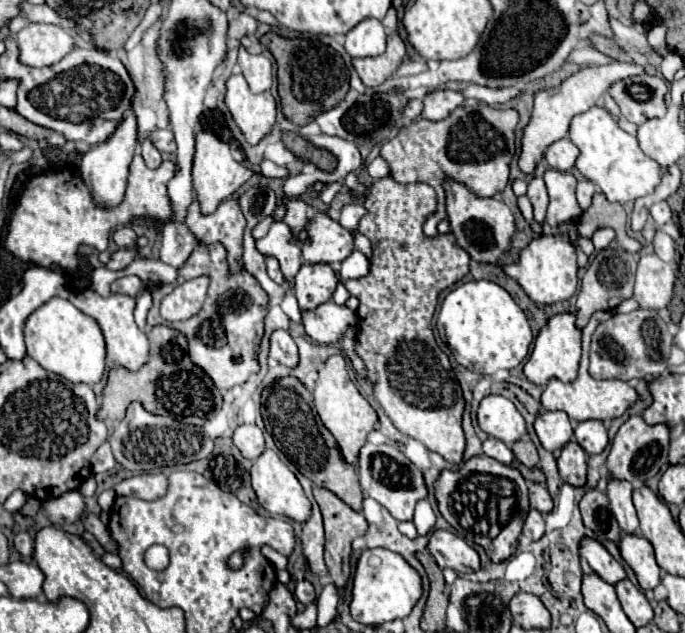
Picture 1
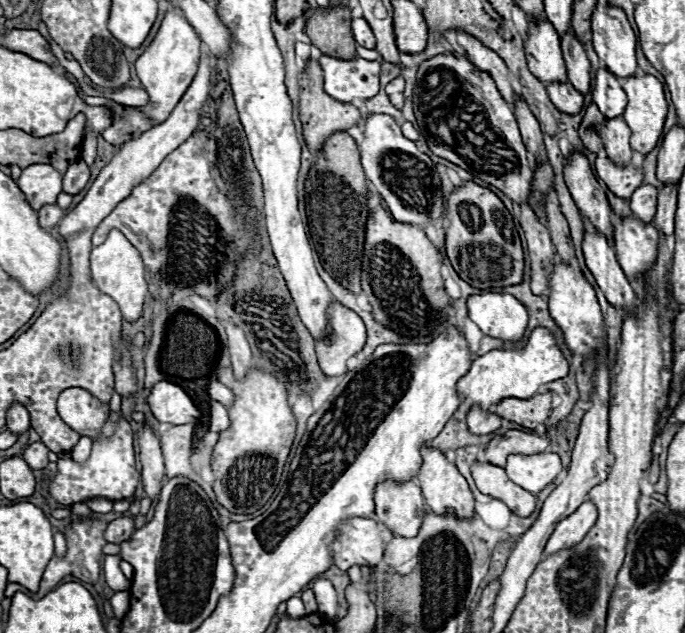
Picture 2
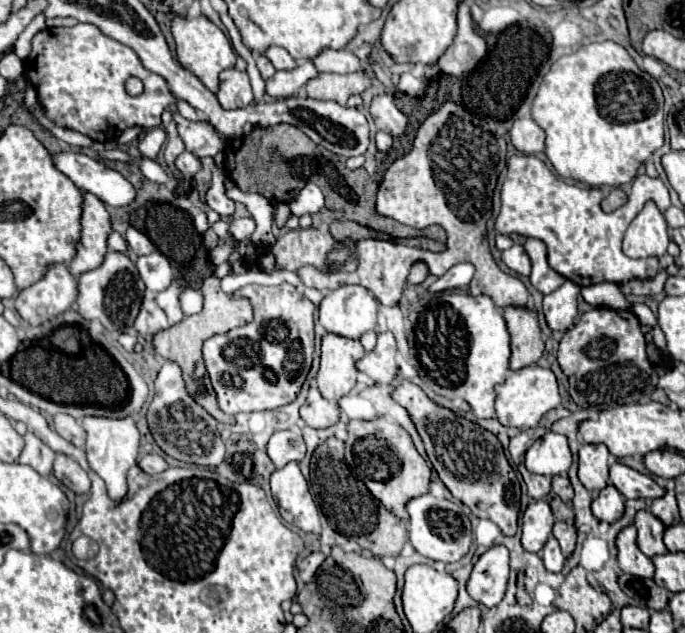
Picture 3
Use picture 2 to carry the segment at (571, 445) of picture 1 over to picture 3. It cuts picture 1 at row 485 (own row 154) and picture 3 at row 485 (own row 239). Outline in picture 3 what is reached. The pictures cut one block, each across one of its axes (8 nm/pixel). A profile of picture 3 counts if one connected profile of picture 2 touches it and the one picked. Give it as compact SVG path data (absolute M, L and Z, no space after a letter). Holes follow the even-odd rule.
M608 484L606 488L602 488L598 492L598 496L592 500L592 514L598 518L598 520L604 520L604 522L614 522L622 516L624 512L624 498L622 494L618 494L618 490L614 490L612 484Z

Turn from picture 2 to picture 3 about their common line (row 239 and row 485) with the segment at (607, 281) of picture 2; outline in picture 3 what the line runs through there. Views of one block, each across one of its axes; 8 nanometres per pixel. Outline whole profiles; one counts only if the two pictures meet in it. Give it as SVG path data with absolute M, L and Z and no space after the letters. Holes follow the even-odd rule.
M582 444L578 450L578 478L590 490L598 492L608 484L610 452L602 444Z

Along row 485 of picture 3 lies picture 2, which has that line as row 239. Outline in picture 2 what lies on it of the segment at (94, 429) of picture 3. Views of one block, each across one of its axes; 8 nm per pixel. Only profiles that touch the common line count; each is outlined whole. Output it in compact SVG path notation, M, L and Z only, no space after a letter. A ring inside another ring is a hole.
M116 228L110 230L106 242L102 246L92 248L90 270L92 270L92 278L94 278L94 284L98 286L98 290L108 294L118 304L122 316L128 322L134 322L136 318L140 318L144 296L148 292L148 284L144 278L144 264L142 264L138 250L124 238L124 234L120 230L116 230Z

